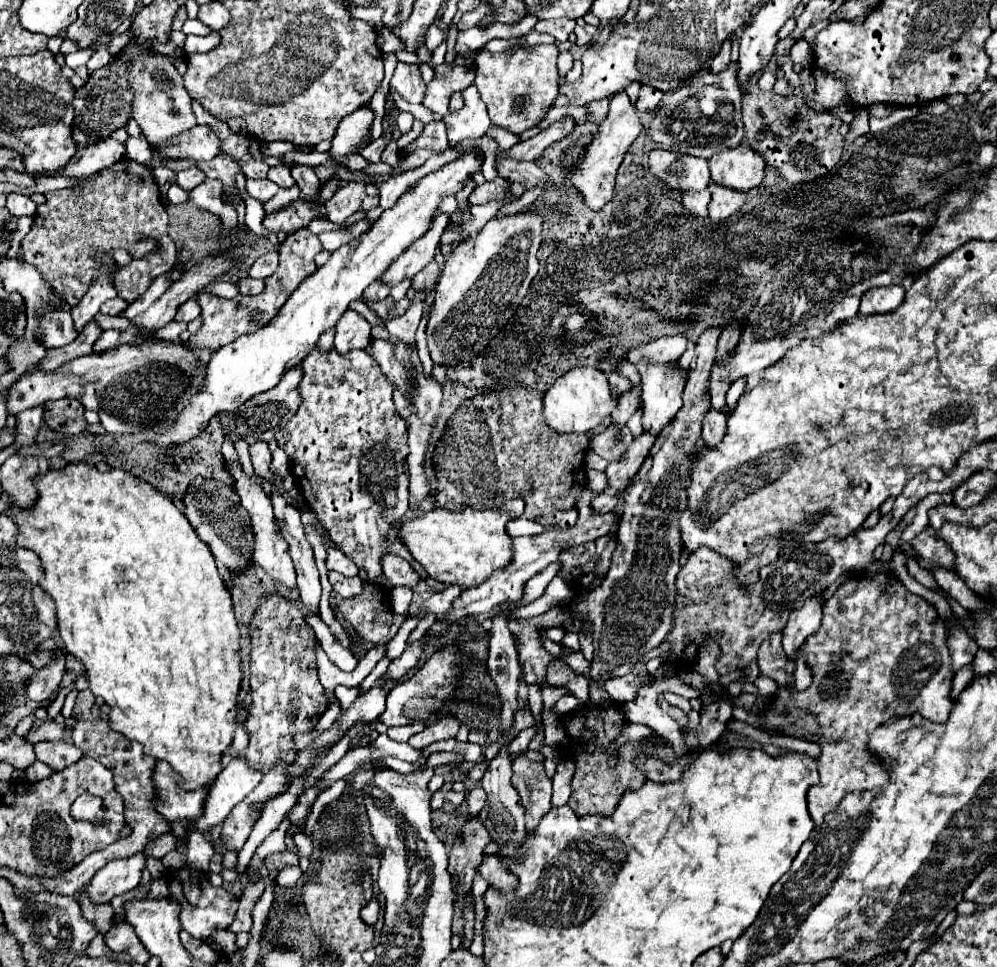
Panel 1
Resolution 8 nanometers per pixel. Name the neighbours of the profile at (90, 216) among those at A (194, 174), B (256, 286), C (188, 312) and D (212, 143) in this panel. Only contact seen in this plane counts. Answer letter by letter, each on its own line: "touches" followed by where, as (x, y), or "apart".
A: touches (197, 168)
B: apart
C: apart
D: touches (186, 158)

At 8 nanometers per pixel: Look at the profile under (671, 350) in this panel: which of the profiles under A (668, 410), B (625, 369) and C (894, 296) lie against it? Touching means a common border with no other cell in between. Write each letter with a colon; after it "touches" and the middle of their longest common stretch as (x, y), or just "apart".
A: touches (654, 364)
B: touches (630, 362)
C: apart

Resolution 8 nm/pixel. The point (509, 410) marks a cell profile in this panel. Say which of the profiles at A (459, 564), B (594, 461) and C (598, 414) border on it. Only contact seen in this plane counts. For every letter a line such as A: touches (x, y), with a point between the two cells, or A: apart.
A: touches (469, 506)
B: touches (584, 460)
C: touches (553, 428)

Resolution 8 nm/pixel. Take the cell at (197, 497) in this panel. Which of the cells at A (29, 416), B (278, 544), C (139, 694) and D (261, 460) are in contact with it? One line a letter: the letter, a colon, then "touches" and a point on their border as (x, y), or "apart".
A: apart
B: touches (250, 521)
C: touches (203, 541)
D: apart

